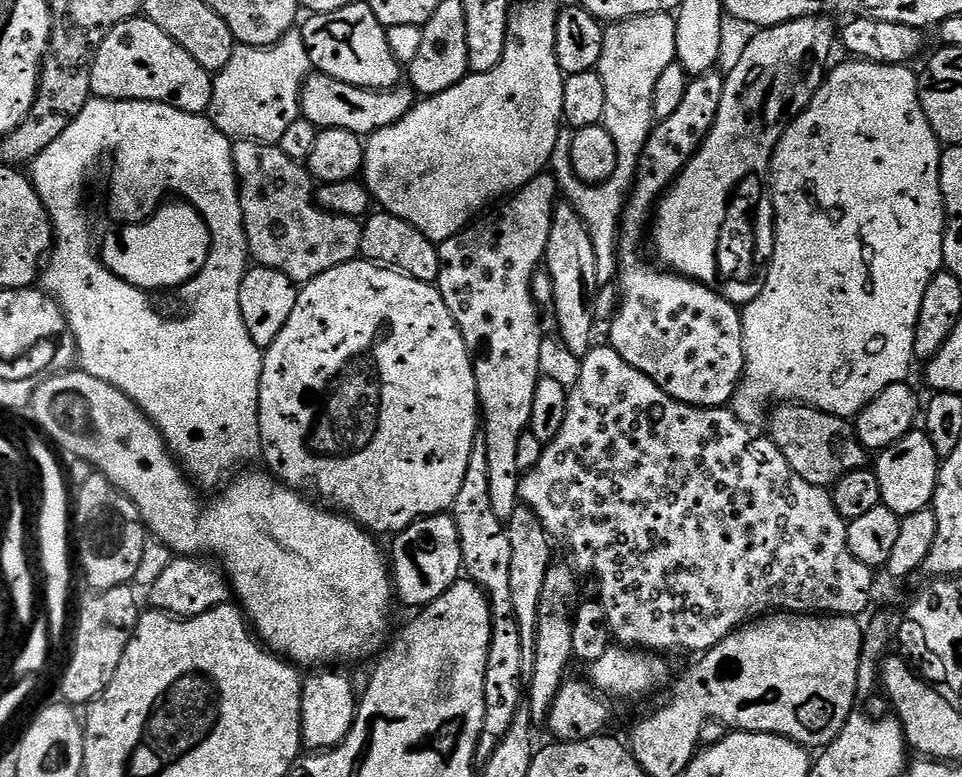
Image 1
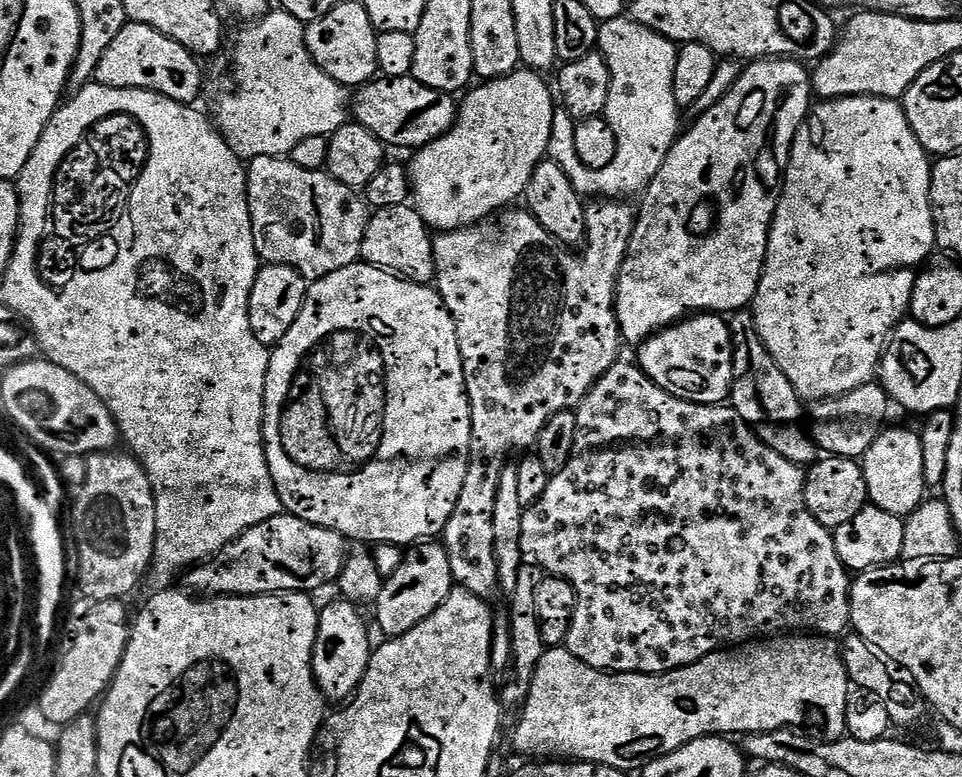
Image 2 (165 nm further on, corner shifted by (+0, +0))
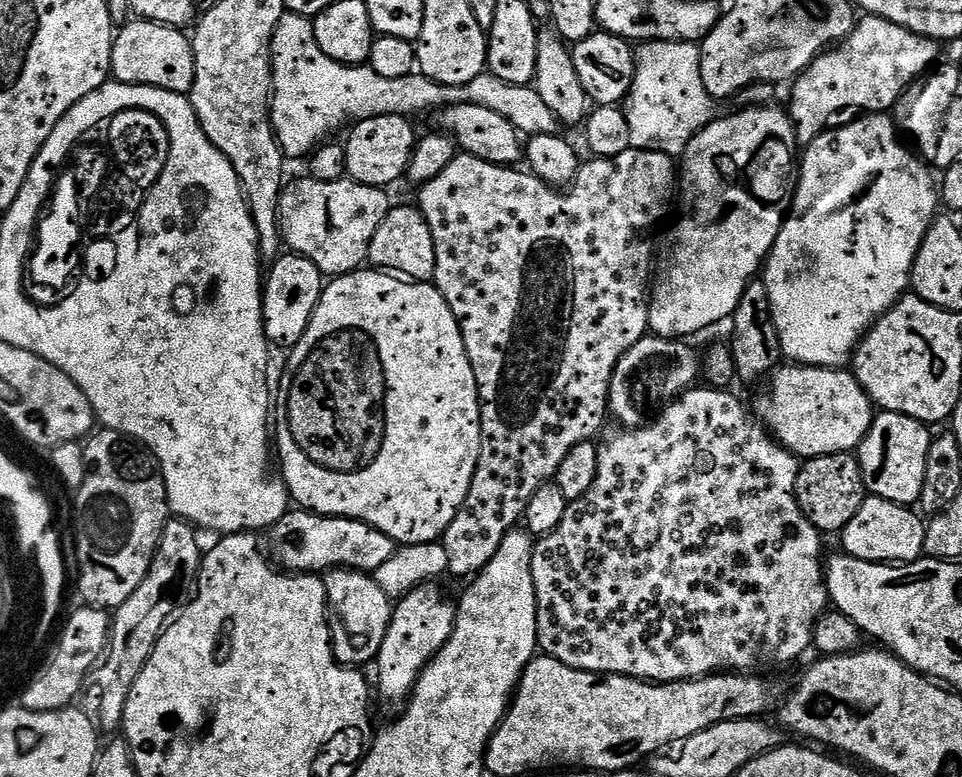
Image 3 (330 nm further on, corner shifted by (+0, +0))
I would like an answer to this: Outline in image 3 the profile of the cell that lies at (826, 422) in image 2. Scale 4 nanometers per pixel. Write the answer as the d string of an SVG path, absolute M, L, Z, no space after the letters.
M780 366L771 373L772 385L769 386L768 393L757 398L755 419L771 433L777 444L797 458L811 458L839 452L855 453L866 438L874 419L872 399L856 381L855 375L851 371L835 368L784 367L788 368Z

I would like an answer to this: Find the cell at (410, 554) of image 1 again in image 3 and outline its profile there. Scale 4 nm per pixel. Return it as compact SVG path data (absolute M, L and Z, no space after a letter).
M435 583L423 584L395 601L386 638L382 638L382 646L374 661L374 684L380 687L380 696L384 700L407 701L420 672L436 657L438 650L446 646L454 630L456 604L448 601L436 587Z

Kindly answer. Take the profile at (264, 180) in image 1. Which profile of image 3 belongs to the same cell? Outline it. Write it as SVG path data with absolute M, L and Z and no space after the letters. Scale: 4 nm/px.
M351 178L334 182L303 179L285 183L280 194L281 241L289 253L314 262L325 277L335 278L357 271L367 261L370 242L386 218L389 193Z

